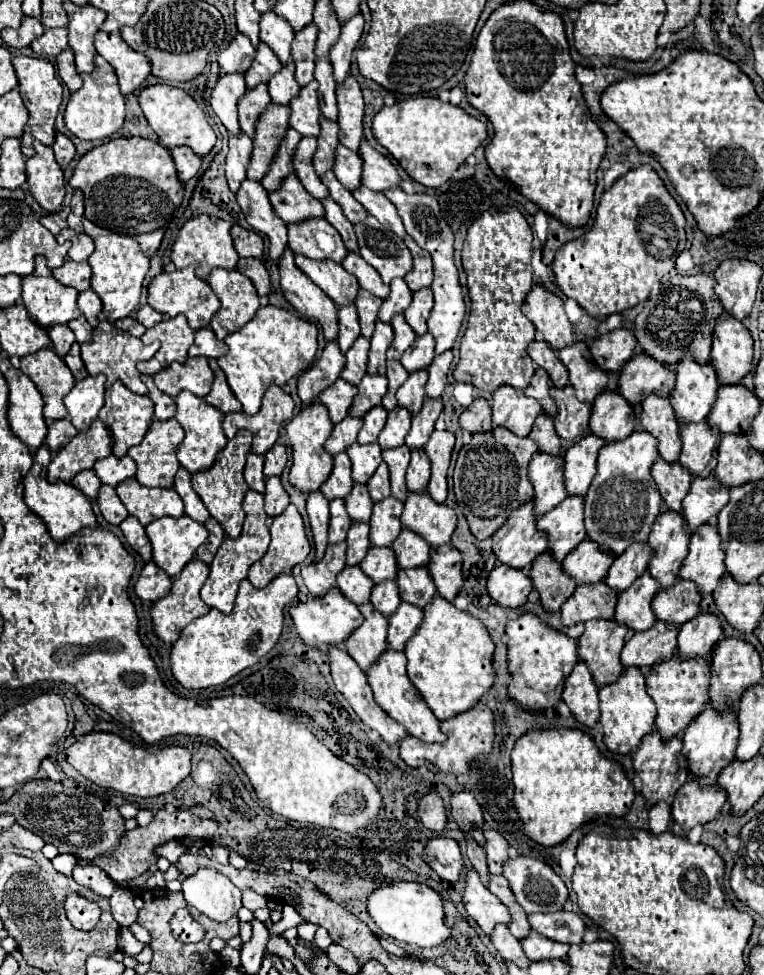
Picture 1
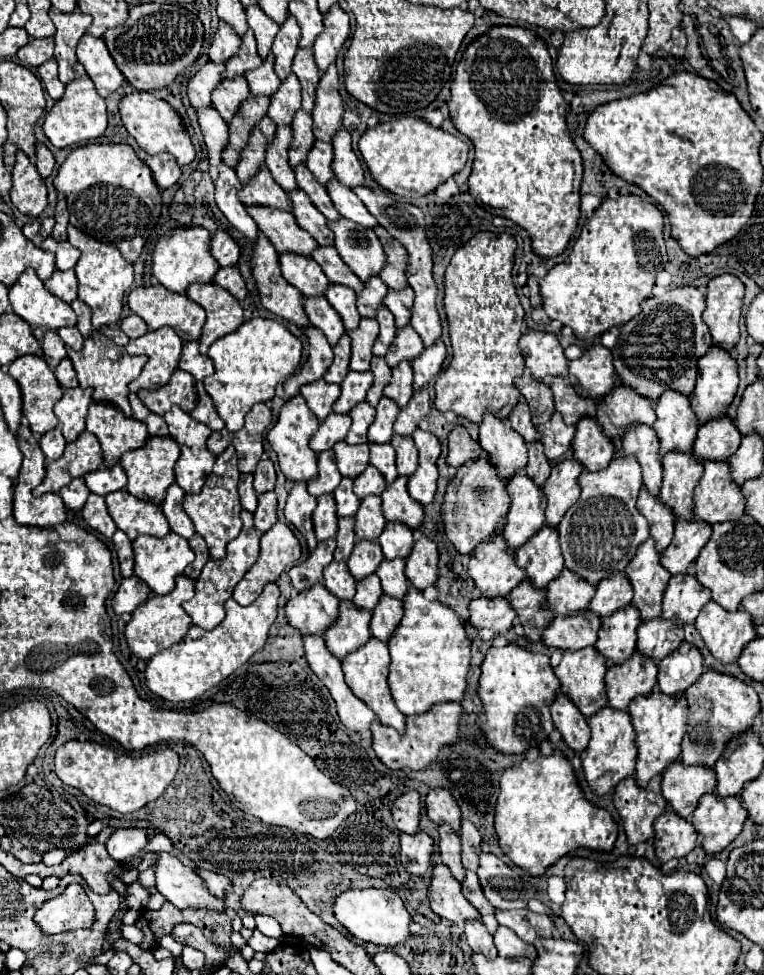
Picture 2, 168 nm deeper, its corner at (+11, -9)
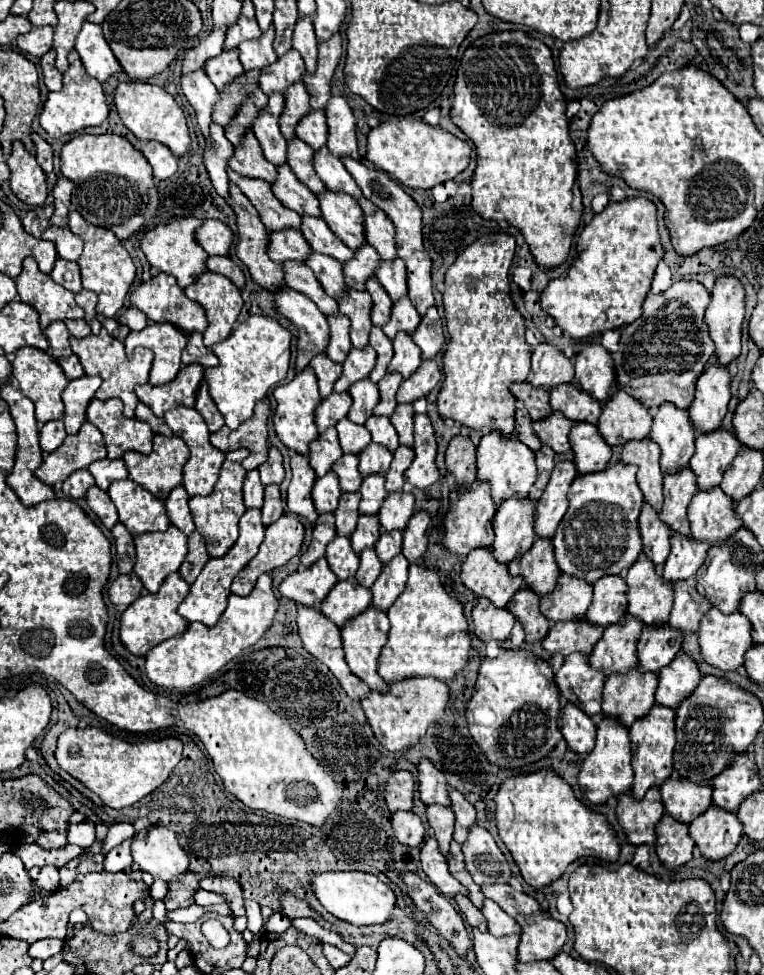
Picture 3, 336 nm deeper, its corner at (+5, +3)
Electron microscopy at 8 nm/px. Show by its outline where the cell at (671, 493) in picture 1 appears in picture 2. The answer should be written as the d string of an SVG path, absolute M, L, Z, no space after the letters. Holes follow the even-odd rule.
M641 487L639 491L637 507L649 521L651 537L657 541L657 549L663 551L665 545L669 545L669 541L673 539L673 523L675 523L673 511L667 509L667 505L659 497L651 495L645 487Z

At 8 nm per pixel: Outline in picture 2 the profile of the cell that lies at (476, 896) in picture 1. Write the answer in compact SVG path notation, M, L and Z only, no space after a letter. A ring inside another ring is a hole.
M437 861L433 867L433 877L429 883L429 899L431 909L439 917L455 925L463 925L465 921L481 921L481 913L465 899L461 883L449 873L449 867L443 865L441 861Z

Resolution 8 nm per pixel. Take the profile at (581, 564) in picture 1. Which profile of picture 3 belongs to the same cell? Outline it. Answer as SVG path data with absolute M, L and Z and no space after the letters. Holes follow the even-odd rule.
M559 577L557 587L541 599L541 613L549 621L581 621L591 605L593 587L571 577Z

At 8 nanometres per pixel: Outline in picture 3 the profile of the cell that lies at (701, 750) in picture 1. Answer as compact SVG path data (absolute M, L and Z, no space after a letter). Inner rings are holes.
M675 773L659 787L665 813L675 817L675 821L689 825L711 805L711 787L691 785L691 781L673 781L673 779Z

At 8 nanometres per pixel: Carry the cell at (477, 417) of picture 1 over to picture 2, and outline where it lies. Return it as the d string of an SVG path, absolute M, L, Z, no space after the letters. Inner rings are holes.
M455 425L449 433L449 455L447 455L447 463L453 467L463 465L469 459L475 459L483 453L481 445L471 439L467 427L463 425Z

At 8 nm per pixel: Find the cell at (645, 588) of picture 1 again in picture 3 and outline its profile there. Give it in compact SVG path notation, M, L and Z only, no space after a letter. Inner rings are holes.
M623 617L619 625L605 629L589 657L589 665L607 673L627 673L637 667L635 641L639 641L641 629L643 625L639 625L635 617Z

